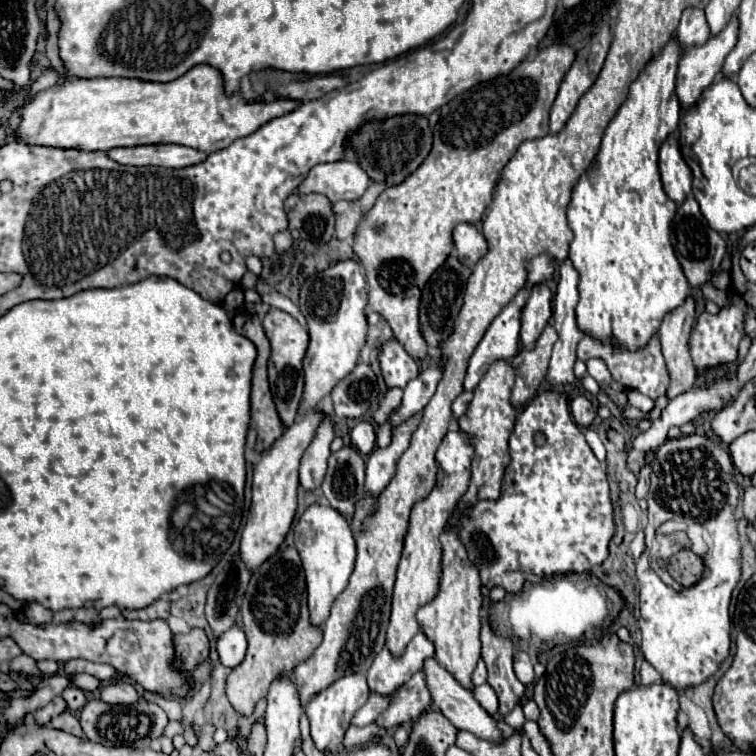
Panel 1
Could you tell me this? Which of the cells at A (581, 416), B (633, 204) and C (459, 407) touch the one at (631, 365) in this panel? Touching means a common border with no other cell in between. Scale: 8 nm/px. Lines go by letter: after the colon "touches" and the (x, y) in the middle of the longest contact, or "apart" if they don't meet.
A: apart
B: touches (619, 344)
C: apart

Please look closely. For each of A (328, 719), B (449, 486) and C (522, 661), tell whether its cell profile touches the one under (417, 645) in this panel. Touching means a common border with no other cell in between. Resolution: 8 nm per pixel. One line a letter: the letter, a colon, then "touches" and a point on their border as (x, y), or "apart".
A: touches (367, 683)
B: touches (404, 649)
C: apart

